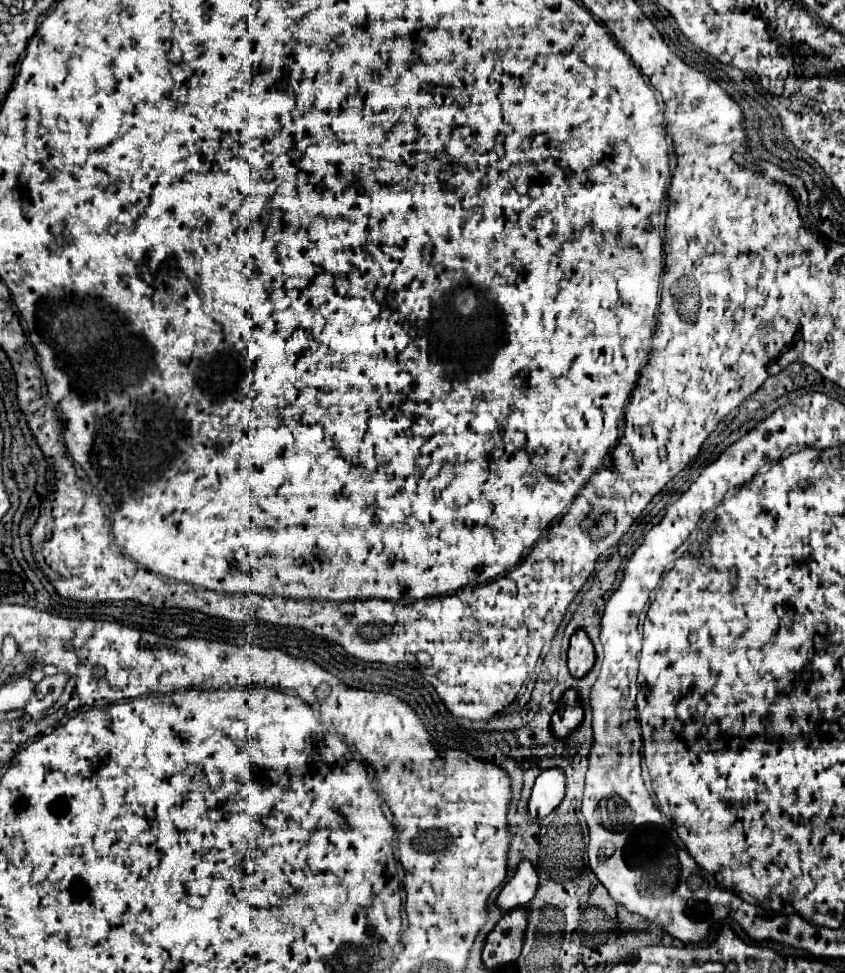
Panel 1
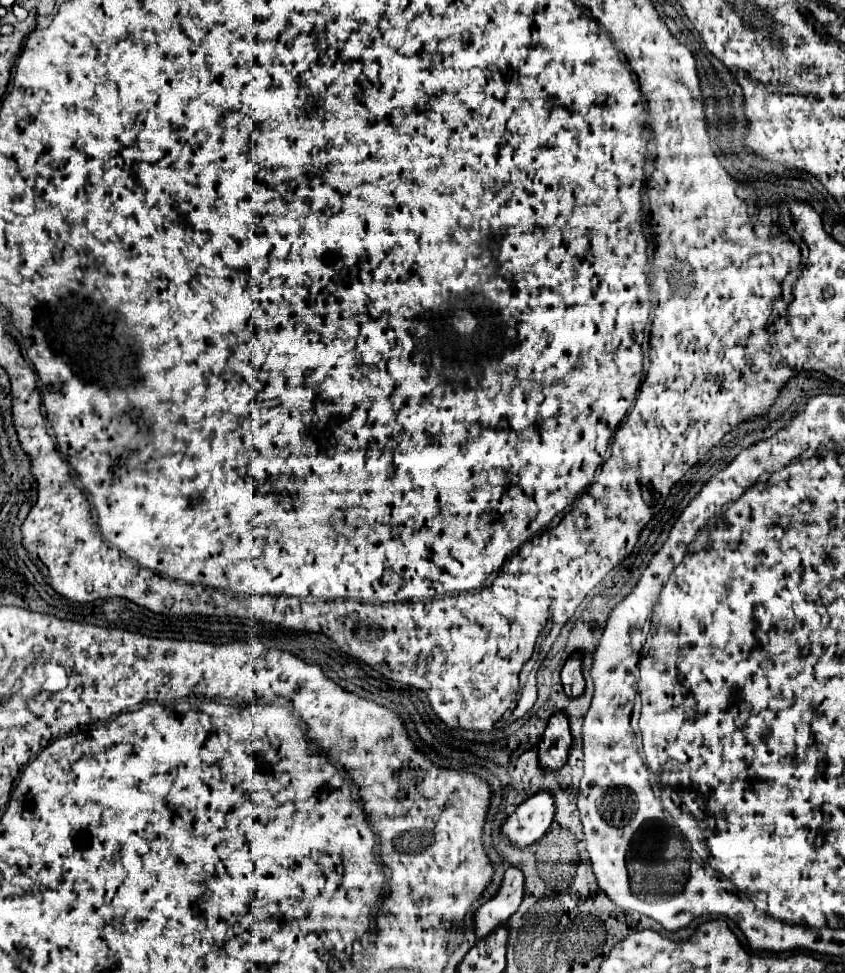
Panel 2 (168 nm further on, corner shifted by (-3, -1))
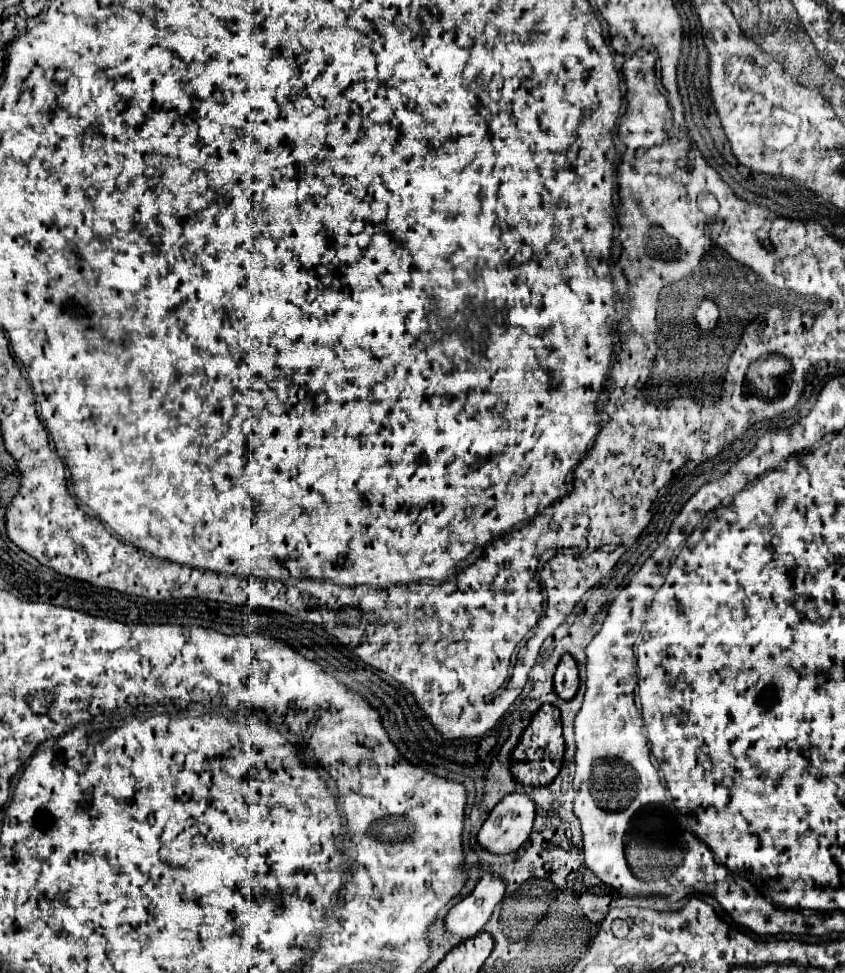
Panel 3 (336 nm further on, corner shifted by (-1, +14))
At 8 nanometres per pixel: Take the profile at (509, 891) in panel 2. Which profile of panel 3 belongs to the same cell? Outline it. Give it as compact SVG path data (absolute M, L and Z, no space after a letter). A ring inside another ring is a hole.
M491 873L483 875L481 881L471 891L471 895L461 899L449 909L445 917L447 931L459 935L461 939L477 935L485 927L495 905L503 897L505 897L505 881L499 875Z

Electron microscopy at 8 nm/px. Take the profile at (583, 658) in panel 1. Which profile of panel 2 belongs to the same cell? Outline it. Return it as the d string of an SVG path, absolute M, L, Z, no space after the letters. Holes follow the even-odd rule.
M573 652L563 670L561 670L561 682L567 696L579 696L585 690L585 678L583 678L583 654Z

